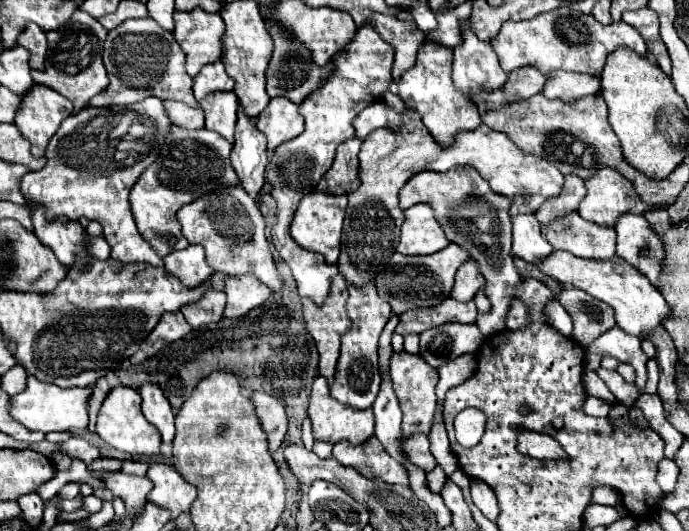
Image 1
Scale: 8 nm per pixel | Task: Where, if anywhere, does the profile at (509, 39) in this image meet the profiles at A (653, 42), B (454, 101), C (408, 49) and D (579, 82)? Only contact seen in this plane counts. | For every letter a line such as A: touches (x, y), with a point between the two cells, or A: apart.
A: touches (639, 33)
B: apart
C: apart
D: touches (573, 71)

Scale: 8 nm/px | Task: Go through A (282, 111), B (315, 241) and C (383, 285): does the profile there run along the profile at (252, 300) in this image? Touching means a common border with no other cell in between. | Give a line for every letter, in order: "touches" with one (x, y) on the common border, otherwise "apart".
A: apart
B: apart
C: apart

